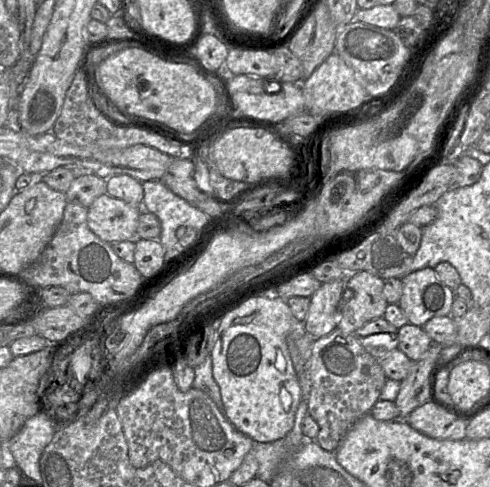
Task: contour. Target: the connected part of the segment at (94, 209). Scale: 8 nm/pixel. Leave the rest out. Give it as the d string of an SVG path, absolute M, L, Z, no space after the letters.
M104 193L88 207L87 224L97 237L107 243L134 239L141 210L142 207L131 206Z

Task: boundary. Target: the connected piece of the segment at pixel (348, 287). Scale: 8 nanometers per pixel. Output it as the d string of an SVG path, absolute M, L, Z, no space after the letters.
M366 271L349 274L339 301L339 330L354 334L369 321L384 316L388 306L383 295L384 282L384 279Z

